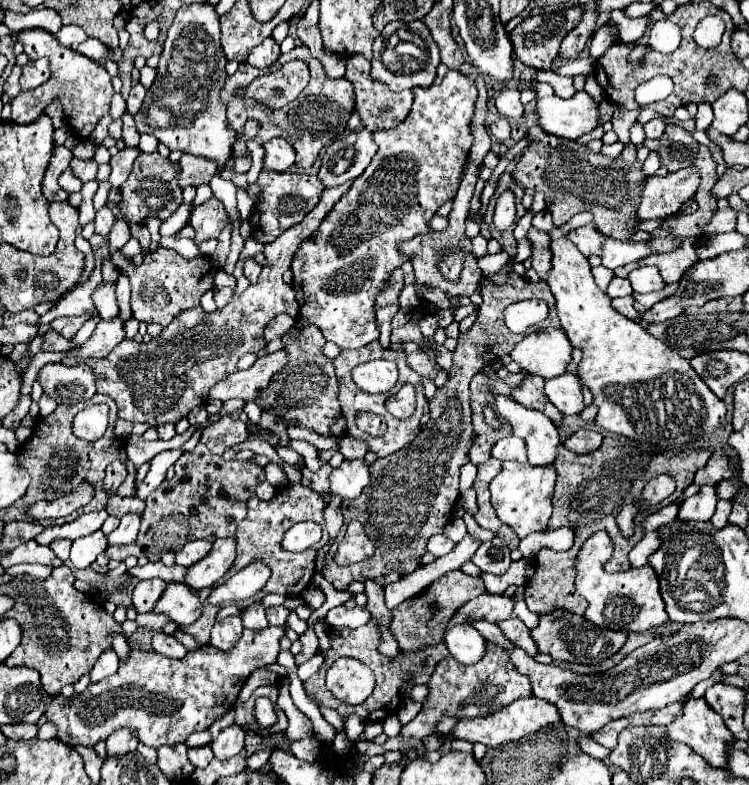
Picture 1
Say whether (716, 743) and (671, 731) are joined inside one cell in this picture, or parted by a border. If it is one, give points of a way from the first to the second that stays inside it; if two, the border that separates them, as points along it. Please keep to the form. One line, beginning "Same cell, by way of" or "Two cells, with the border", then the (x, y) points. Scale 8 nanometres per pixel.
Same cell, by way of (688, 739)

